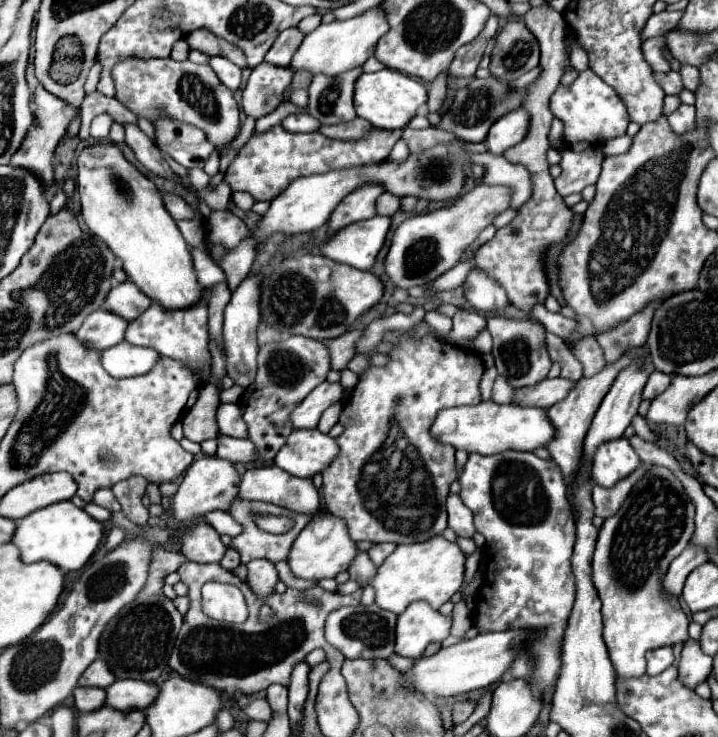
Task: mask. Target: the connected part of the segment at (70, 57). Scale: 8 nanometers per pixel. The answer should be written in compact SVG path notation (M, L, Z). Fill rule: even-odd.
M67 35L57 43L55 63L51 65L51 77L57 83L73 83L83 65L83 49L81 41L75 35Z

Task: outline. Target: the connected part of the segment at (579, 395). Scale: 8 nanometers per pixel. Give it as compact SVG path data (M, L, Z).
M639 347L639 349L635 349L635 351L627 353L627 355L623 355L613 365L605 365L605 369L601 373L597 373L595 377L589 377L589 379L583 377L581 381L577 381L577 389L573 389L573 393L569 393L569 397L565 397L565 401L559 401L557 405L553 405L553 407L547 409L547 417L549 417L551 425L555 427L555 437L547 443L547 449L549 449L551 457L553 457L553 461L559 465L561 475L563 475L565 481L571 483L575 477L579 477L579 473L583 469L583 463L585 463L583 441L585 441L585 435L589 431L589 425L591 425L591 421L593 421L593 417L595 417L595 413L597 413L597 409L599 409L605 393L609 391L611 383L615 381L617 373L633 359L633 353L643 353L643 347Z

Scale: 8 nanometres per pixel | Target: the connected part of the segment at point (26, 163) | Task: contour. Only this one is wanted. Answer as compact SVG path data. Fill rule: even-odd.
M37 85L35 89L35 101L33 101L33 115L35 115L35 121L33 125L29 127L21 147L17 149L17 153L11 157L11 165L21 165L21 167L27 167L27 169L33 169L33 173L39 173L39 177L45 181L45 189L51 185L53 181L53 167L51 167L51 161L53 161L53 153L55 153L55 147L57 143L63 139L65 135L65 127L67 123L79 115L77 109L73 109L71 105L65 105L63 101L59 101L57 97L51 97L51 93L47 93L41 85Z

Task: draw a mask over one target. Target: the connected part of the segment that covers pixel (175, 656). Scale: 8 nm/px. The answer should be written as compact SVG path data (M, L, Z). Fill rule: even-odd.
M183 563L177 573L181 575L181 581L189 585L189 599L191 607L183 619L181 633L175 643L175 651L171 653L169 667L175 669L179 675L191 681L205 683L217 691L225 691L229 697L239 689L245 695L253 695L257 691L265 691L269 685L279 683L283 687L289 685L293 667L305 659L305 655L317 647L321 647L327 653L327 661L331 663L331 669L341 669L345 657L327 643L325 639L325 617L345 605L357 605L361 601L361 589L351 595L339 595L325 591L321 587L313 587L307 591L295 591L287 589L283 595L273 595L267 601L261 601L253 597L253 593L247 589L247 585L235 577L231 571L223 569L219 563ZM207 581L219 581L219 583L233 583L237 585L249 605L249 619L237 627L227 627L223 623L217 623L201 611L201 585ZM263 603L269 603L275 611L275 615L261 623L259 619L259 607Z

